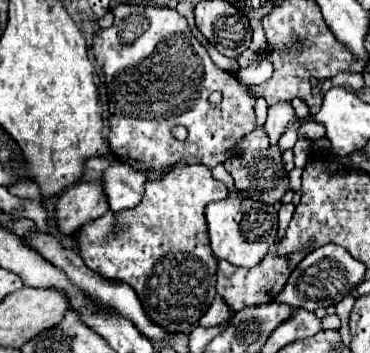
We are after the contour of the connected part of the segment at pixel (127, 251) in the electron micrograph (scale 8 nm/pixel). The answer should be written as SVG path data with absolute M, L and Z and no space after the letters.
M199 163L173 167L159 179L147 179L145 195L137 207L119 211L117 215L113 211L107 211L103 217L81 227L81 231L77 233L79 255L85 265L101 277L129 283L139 295L143 309L155 323L159 323L167 331L183 331L189 335L215 299L217 259L211 255L211 247L207 243L205 207L211 201L219 201L225 197L227 187L221 181L213 179L209 167Z

